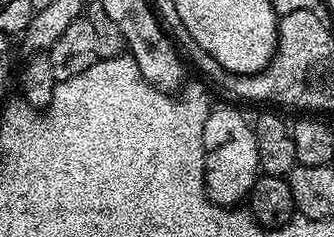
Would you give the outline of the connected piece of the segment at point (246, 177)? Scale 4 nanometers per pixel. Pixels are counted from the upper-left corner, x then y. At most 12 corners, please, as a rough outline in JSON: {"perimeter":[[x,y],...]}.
{"perimeter":[[234,108],[203,126],[204,191],[243,203],[260,175],[257,138]]}

